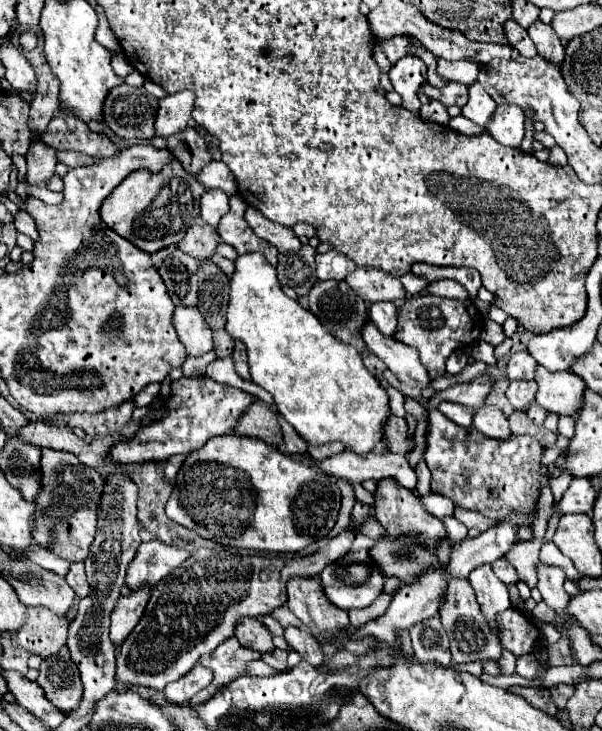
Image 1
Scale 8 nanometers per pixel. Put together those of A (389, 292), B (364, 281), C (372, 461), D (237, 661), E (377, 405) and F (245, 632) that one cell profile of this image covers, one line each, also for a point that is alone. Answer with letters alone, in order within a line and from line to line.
A B
C
D
E
F

